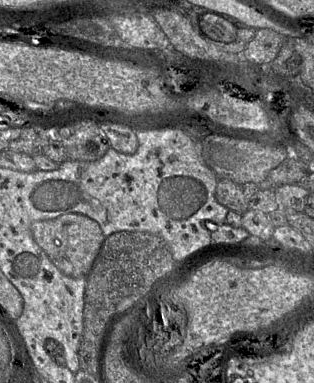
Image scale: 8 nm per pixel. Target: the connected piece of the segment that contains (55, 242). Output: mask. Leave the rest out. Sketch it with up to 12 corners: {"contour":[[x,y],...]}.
{"contour":[[79,213],[36,221],[32,236],[66,276],[87,276],[105,236]]}

